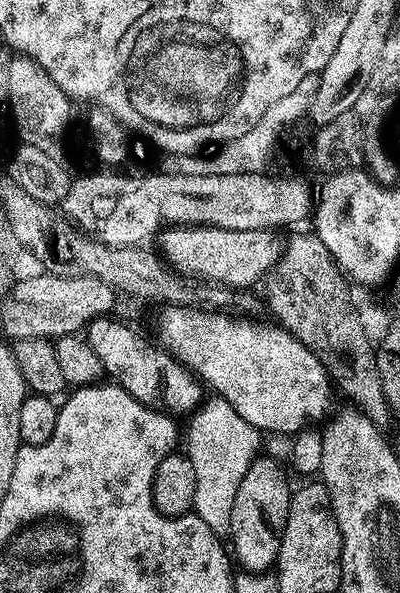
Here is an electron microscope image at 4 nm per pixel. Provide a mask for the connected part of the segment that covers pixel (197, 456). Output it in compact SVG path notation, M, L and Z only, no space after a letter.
M217 397L207 398L189 419L190 428L184 431L184 454L192 461L192 469L196 469L193 514L198 515L212 533L226 537L232 529L232 505L236 502L240 481L244 481L244 473L248 473L252 461L259 458L264 435L248 425L228 401Z

